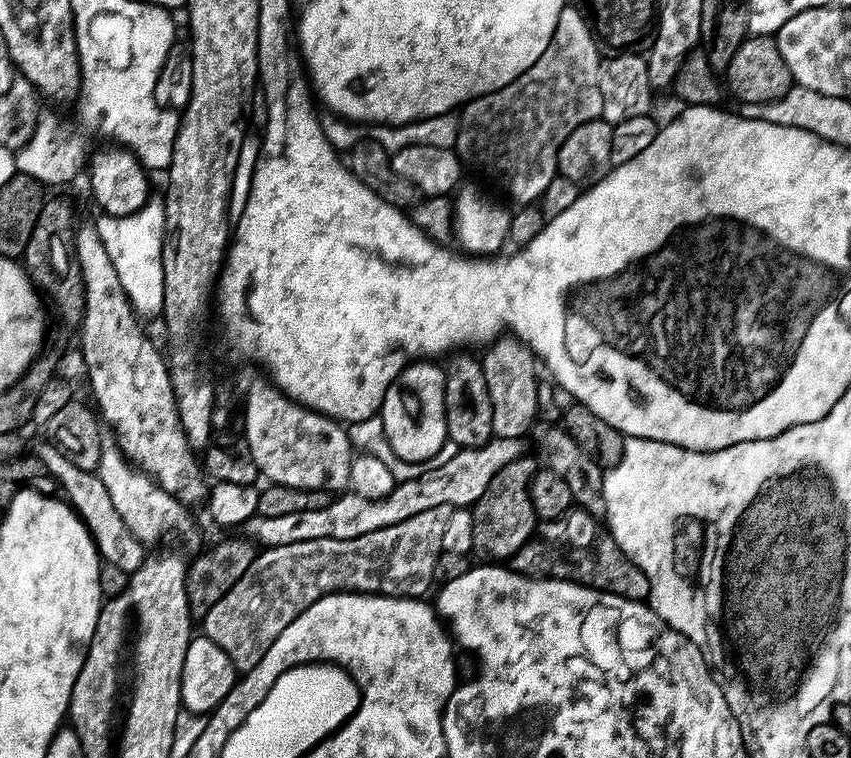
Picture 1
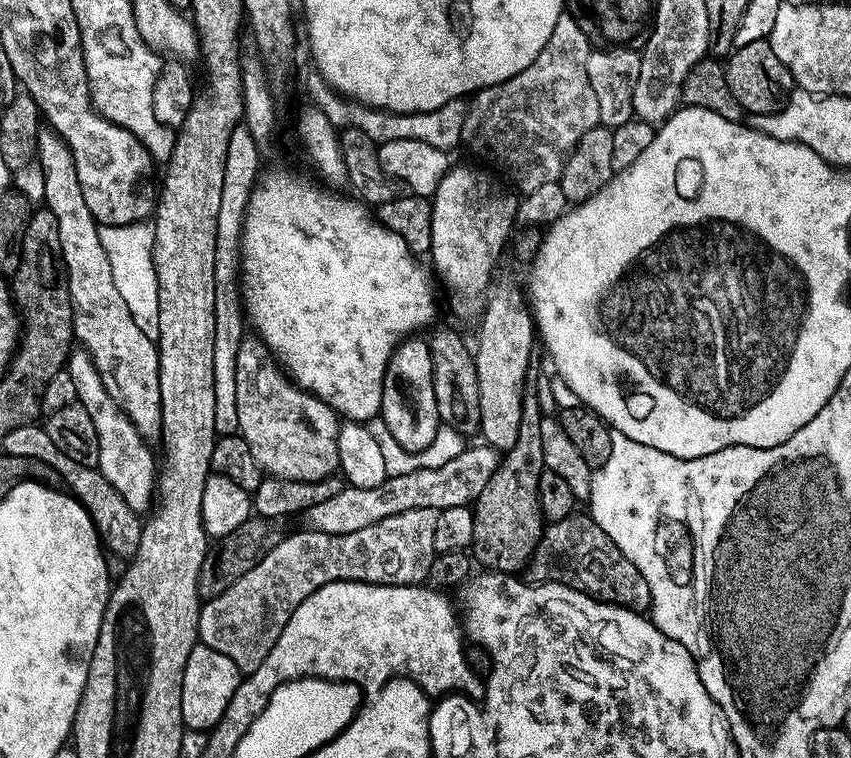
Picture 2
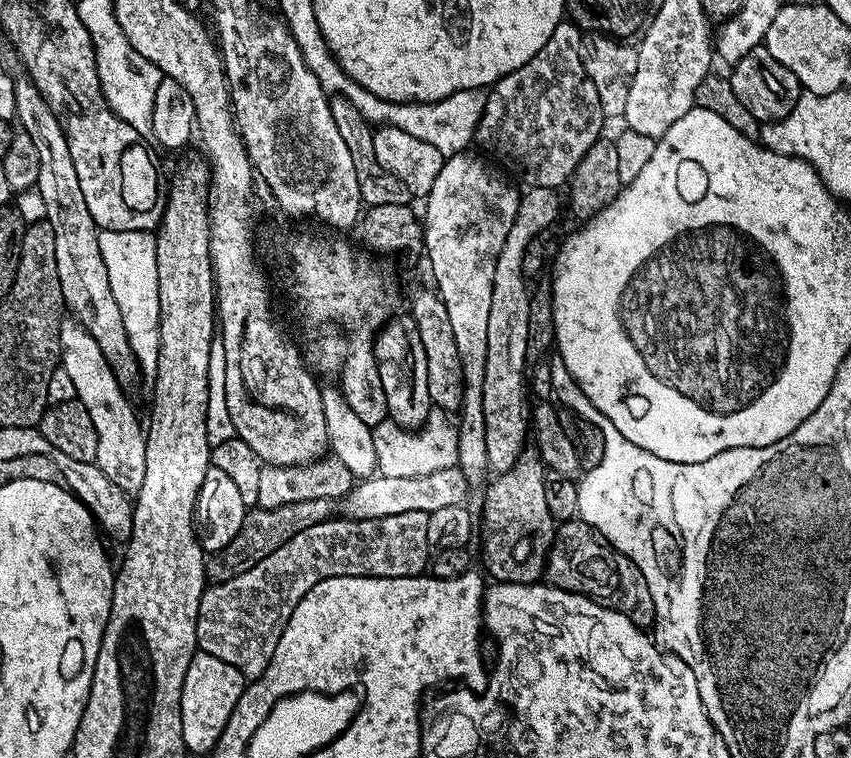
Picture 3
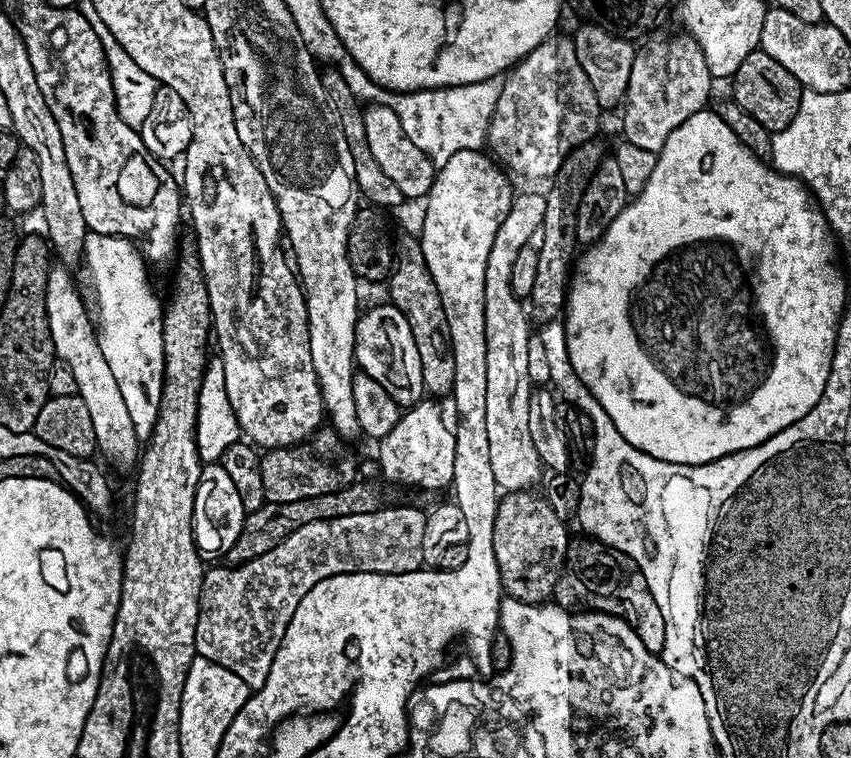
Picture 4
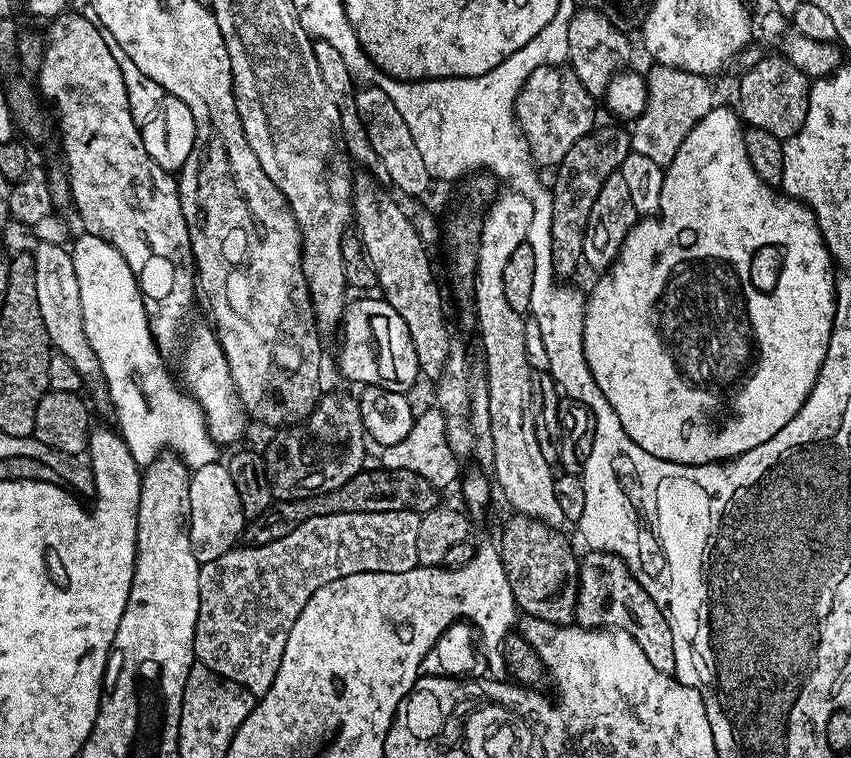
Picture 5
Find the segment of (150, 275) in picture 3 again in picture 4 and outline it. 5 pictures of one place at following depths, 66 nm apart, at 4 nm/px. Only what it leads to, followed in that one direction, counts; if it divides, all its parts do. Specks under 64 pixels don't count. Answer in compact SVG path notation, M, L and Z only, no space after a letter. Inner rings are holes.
M96 236L93 241L87 249L86 261L88 260L88 272L92 275L92 284L96 287L94 316L98 321L102 352L110 364L111 373L114 374L119 389L122 390L123 401L126 402L127 413L130 414L137 438L140 442L144 442L152 435L162 402L162 386L164 385L162 302L152 293L152 284L148 281L149 265L141 249L133 241L119 236Z

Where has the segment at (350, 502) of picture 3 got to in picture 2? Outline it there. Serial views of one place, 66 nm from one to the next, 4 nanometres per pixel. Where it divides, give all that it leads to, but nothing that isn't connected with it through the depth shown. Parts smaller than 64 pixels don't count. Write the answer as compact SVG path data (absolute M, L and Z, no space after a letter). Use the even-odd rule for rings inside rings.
M487 446L480 448L465 447L458 458L450 458L446 466L437 468L419 468L417 472L407 472L401 476L388 476L387 480L374 489L356 489L346 486L334 498L326 498L326 502L318 502L318 506L310 506L308 512L303 513L302 520L305 520L307 527L317 534L354 534L354 530L362 530L382 518L390 518L394 514L402 514L406 510L415 508L453 508L454 506L471 505L482 494L486 482L494 474L494 470L499 466L502 456L497 449Z

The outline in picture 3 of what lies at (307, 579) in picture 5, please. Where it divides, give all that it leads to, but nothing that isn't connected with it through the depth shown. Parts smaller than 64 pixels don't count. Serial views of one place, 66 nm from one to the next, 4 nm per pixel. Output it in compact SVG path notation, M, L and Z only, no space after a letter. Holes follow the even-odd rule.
M410 510L406 514L390 514L381 520L333 518L318 526L310 526L310 530L302 530L302 534L294 534L290 542L278 546L274 554L262 558L262 562L246 570L246 574L238 574L238 578L223 582L212 582L205 587L196 619L199 651L214 654L214 658L222 658L222 662L230 662L230 666L234 666L246 678L263 677L292 608L298 606L301 598L314 586L318 586L318 582L331 576L402 578L421 575L430 564L430 549L426 542L427 525L428 513Z

